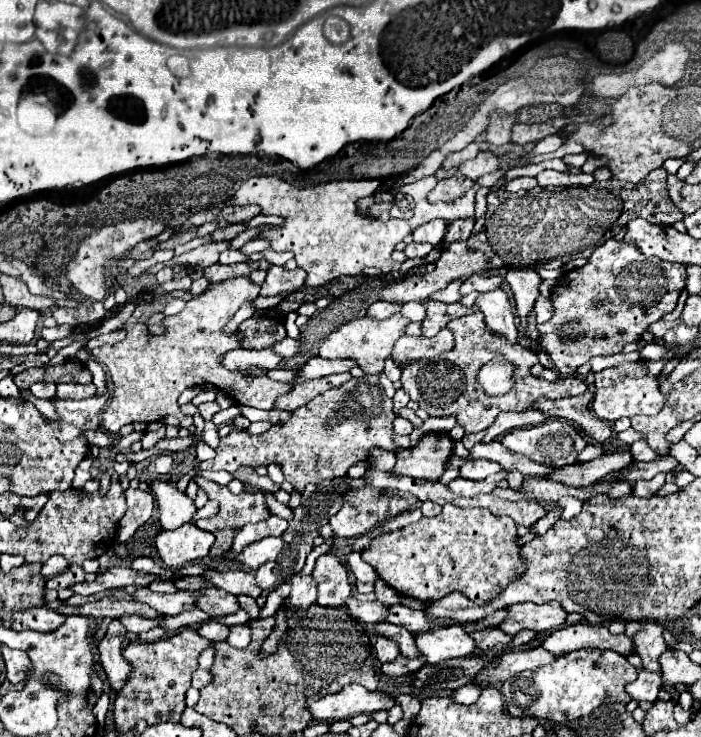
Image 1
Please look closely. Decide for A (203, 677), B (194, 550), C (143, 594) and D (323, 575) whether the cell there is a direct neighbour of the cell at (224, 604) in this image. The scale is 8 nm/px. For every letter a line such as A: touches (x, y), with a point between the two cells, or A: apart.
A: apart
B: apart
C: touches (197, 597)
D: apart

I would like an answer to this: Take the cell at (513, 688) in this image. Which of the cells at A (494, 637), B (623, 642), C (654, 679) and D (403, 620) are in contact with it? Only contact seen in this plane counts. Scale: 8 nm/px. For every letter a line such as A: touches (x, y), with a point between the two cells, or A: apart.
A: apart
B: touches (595, 648)
C: touches (627, 684)
D: apart

